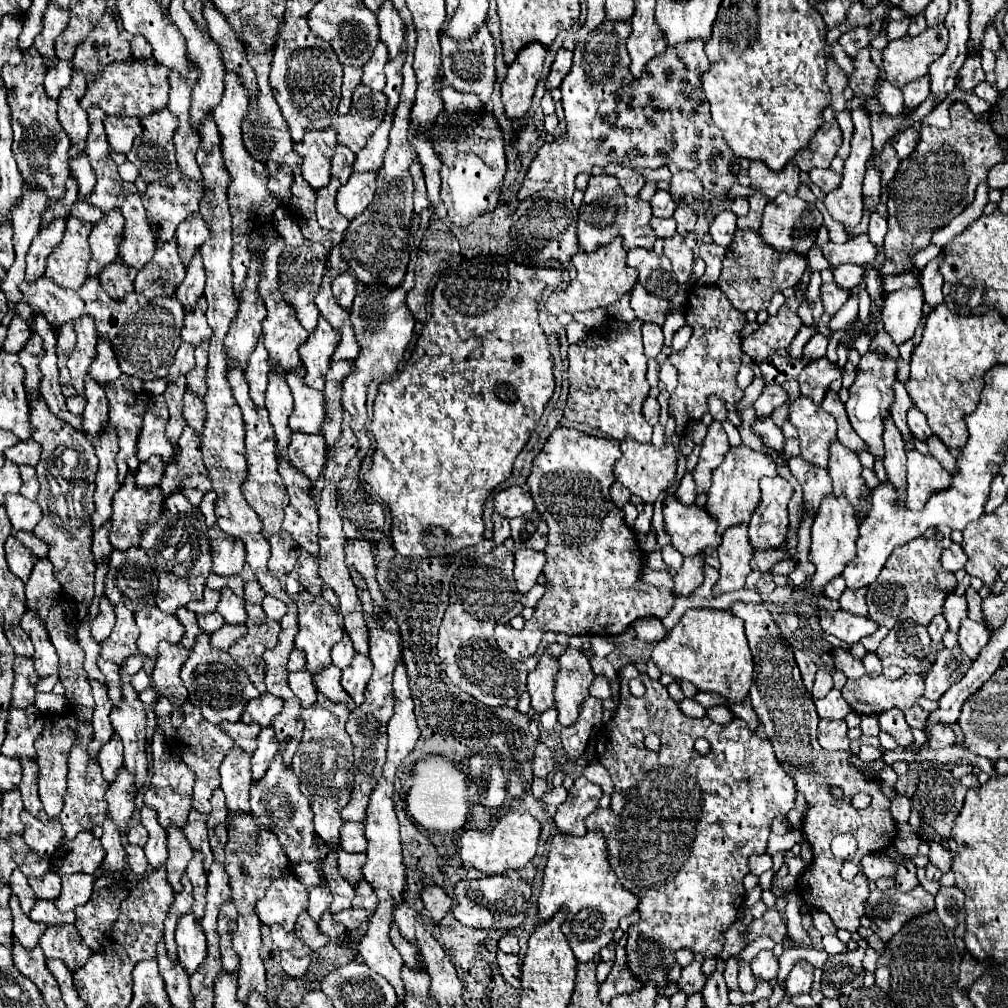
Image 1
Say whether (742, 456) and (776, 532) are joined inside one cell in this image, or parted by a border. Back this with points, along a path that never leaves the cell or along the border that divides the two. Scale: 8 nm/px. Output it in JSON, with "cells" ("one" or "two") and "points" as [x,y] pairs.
{"cells":"two","points":[[748,525],[750,525],[751,515],[754,514],[761,500],[761,490],[759,481],[761,481],[761,479],[765,477],[774,477],[777,475]]}

